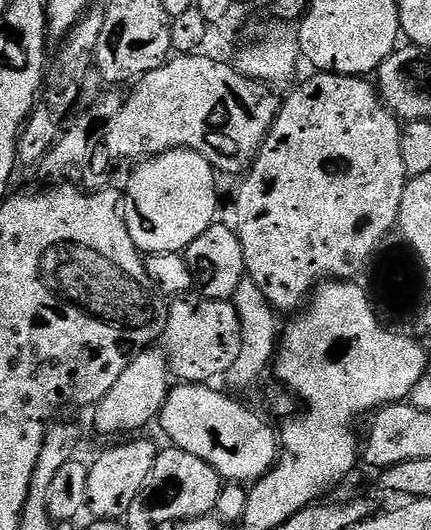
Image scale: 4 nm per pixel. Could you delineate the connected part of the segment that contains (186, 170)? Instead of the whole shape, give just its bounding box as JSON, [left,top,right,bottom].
[121,149,219,255]

